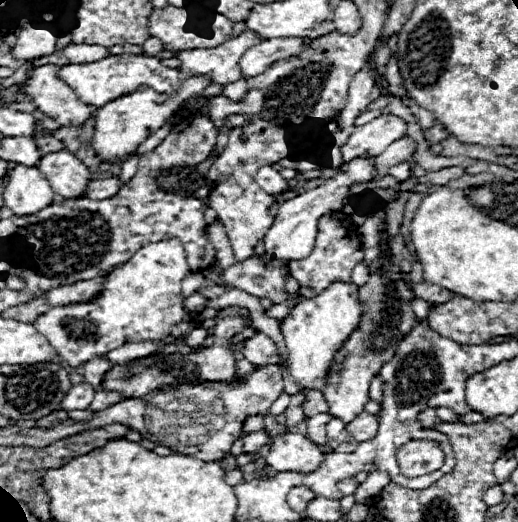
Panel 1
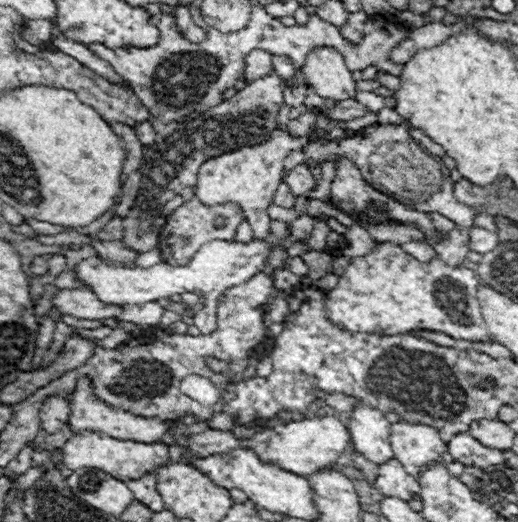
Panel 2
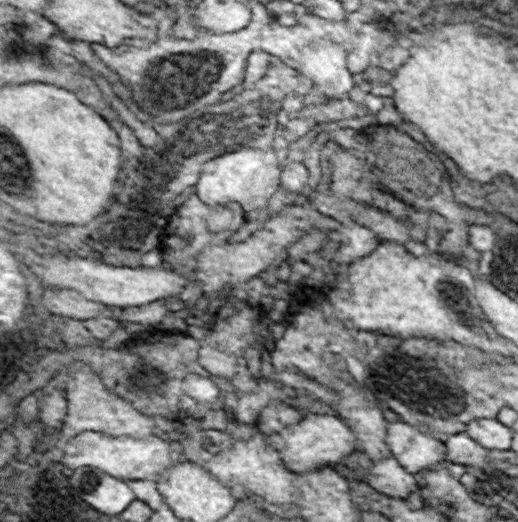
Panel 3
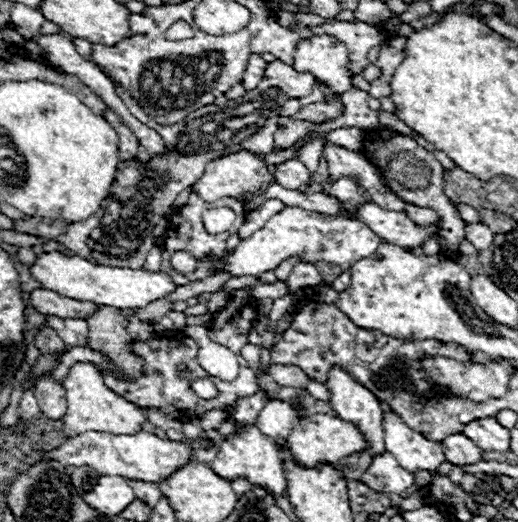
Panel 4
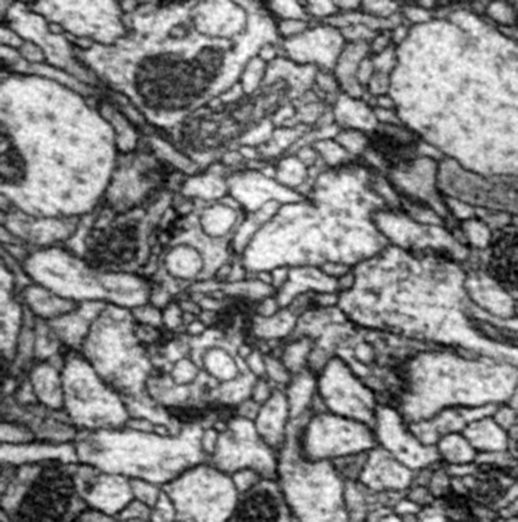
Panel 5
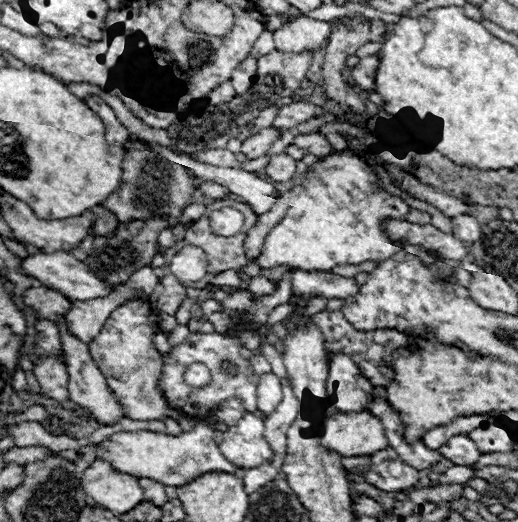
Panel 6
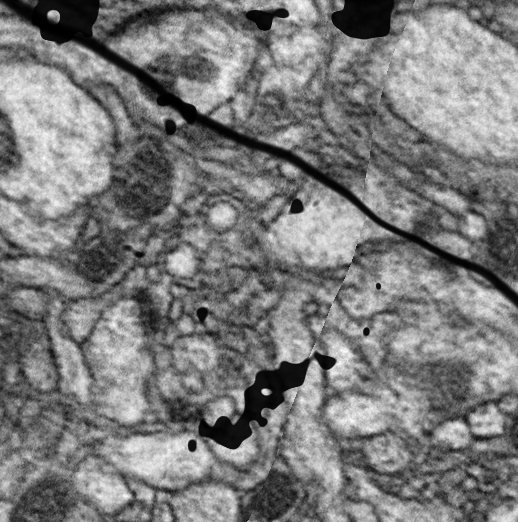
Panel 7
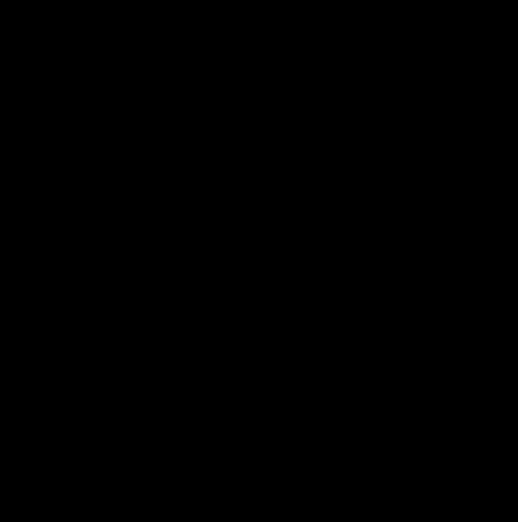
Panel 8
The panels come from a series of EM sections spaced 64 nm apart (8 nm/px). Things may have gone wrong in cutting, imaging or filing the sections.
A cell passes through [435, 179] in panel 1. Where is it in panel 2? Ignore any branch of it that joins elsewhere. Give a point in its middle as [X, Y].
[41, 227]

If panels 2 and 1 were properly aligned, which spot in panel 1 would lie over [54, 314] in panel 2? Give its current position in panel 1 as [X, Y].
[404, 106]

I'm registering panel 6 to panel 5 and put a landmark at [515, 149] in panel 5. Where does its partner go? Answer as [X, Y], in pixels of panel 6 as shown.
[506, 147]

